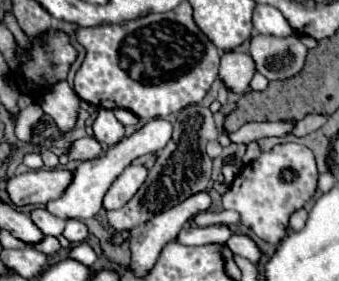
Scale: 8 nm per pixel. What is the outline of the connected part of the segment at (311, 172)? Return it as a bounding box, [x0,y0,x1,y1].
[222,142,318,244]

